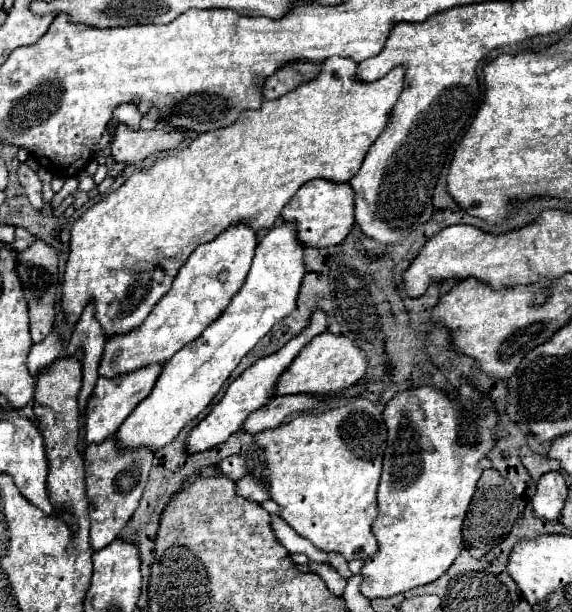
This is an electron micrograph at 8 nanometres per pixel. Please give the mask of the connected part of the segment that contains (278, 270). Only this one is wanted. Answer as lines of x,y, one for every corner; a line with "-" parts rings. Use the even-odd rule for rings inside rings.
283,221
281,225
269,229
255,249
253,265
243,287
235,293
219,319
163,367
153,391
115,431
117,453
139,449
149,449
153,453
159,451
213,401
237,363
259,343
263,335
271,331
277,321
295,309
295,299
305,275
303,255
305,245
297,241
295,223

